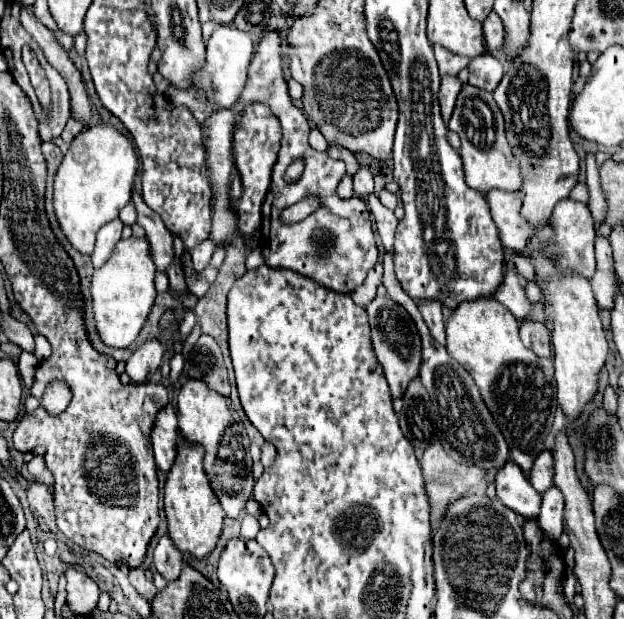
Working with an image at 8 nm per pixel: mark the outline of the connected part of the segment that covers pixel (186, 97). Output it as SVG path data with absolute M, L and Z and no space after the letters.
M220 26L212 32L210 42L206 44L206 68L204 72L196 72L196 84L192 92L178 92L178 88L168 86L164 92L166 98L174 106L186 106L196 120L206 120L208 112L212 108L232 108L232 104L238 100L244 84L246 84L246 70L252 60L254 52L254 42L250 34L240 32L238 28L232 26Z

